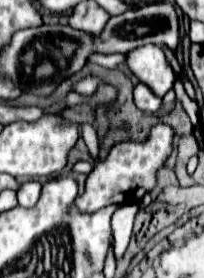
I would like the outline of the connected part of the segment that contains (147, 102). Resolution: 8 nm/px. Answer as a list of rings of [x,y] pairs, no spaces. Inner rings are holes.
[[[136,84],[134,104],[142,112],[150,112],[150,114],[156,114],[162,108],[162,100],[158,96],[154,96],[154,92],[150,92],[150,88],[146,88],[146,84]]]

